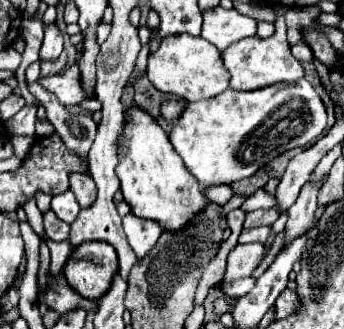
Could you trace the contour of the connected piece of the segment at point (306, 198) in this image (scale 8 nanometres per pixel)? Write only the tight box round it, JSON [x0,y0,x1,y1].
[286,176,328,244]

